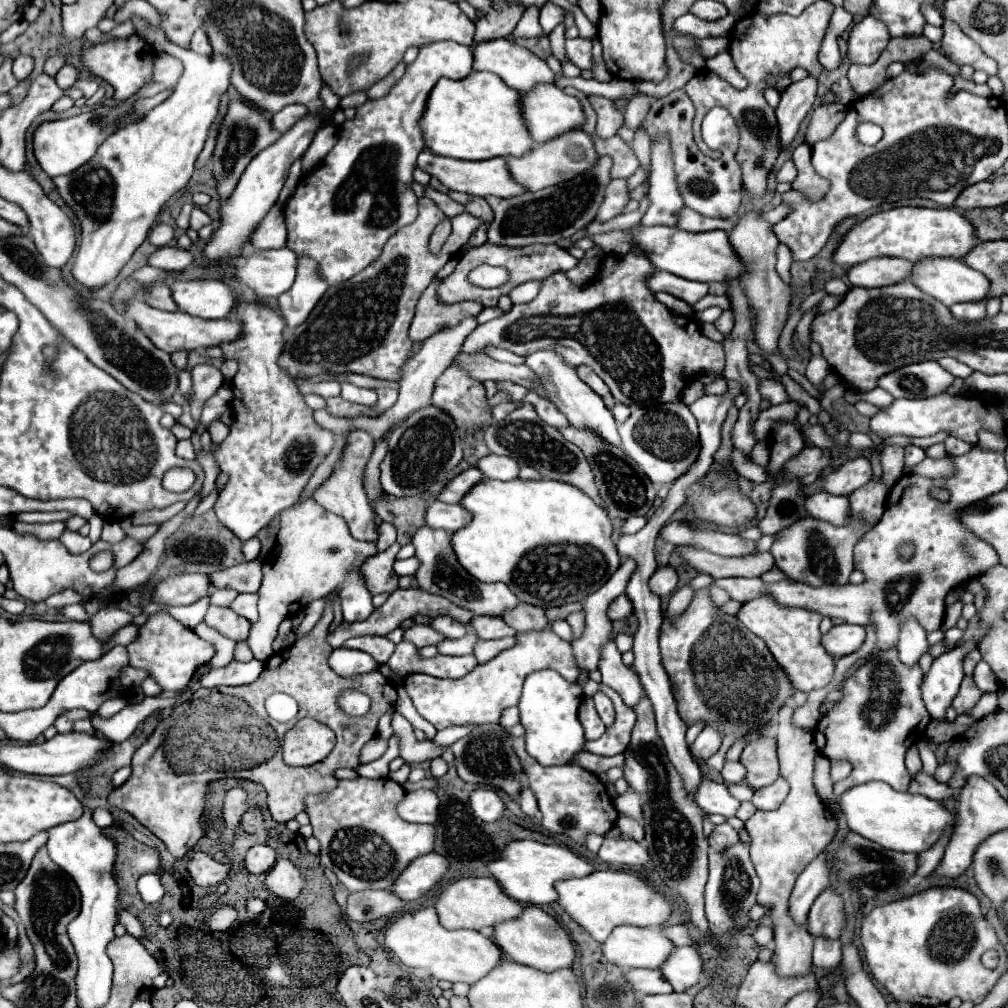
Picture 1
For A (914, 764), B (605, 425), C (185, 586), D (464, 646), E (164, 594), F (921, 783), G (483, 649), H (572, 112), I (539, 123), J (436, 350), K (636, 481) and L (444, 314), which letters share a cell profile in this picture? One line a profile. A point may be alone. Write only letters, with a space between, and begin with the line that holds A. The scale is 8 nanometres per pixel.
A
B
C E
D
F
G
H I
J
K
L

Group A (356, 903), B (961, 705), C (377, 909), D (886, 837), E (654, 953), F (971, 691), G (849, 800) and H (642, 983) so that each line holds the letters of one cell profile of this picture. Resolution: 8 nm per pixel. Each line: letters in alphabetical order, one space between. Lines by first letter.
A C
B F
D G
E
H

